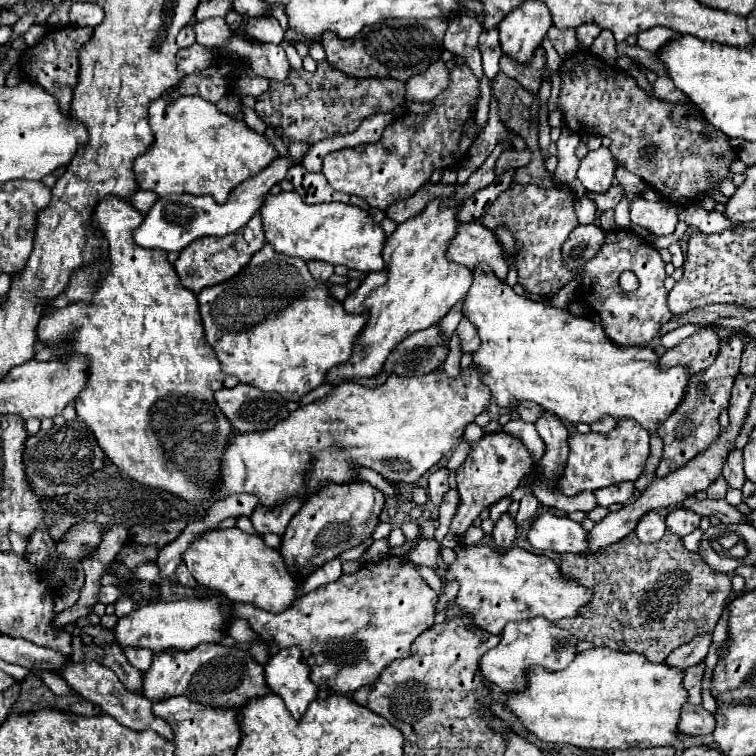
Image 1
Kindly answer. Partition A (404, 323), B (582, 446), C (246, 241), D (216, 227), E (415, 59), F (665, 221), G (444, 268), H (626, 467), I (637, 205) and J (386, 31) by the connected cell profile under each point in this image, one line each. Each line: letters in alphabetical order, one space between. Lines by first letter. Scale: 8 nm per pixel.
A G
B H
C
D
E J
F I

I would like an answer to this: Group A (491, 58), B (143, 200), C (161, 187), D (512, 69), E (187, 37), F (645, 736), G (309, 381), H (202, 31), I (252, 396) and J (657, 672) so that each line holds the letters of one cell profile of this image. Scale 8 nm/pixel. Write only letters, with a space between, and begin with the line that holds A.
A
B
C
D
E
F J
G
H
I

